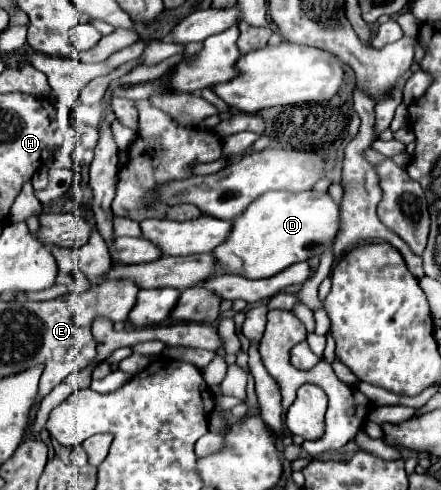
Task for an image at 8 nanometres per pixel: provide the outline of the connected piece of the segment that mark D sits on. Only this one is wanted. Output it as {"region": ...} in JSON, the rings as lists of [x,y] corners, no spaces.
{"region":[[[269,191],[257,197],[241,217],[233,219],[233,229],[225,243],[213,249],[213,257],[221,261],[223,273],[241,273],[249,279],[265,279],[285,267],[307,261],[333,243],[339,229],[339,205],[327,193],[317,191]]]}

